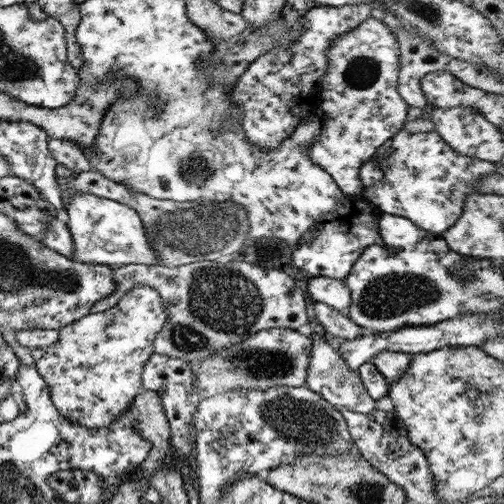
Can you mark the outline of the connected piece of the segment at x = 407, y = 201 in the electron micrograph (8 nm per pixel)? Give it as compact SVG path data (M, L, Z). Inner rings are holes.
M405 128L377 148L374 161L382 169L383 177L378 184L363 190L371 204L382 213L409 218L422 230L438 236L462 216L465 198L475 193L481 180L502 170L497 163L454 152L436 131L411 133Z

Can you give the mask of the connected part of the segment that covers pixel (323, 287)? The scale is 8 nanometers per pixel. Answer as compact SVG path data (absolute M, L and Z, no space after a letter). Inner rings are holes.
M310 277L307 280L306 293L318 302L322 302L331 308L339 310L348 317L352 306L352 295L346 287L345 281L334 280L326 277Z

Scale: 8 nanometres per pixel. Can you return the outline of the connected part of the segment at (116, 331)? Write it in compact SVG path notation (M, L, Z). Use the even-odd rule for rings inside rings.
M134 286L118 302L118 306L105 312L91 313L59 330L58 340L36 362L37 373L44 378L51 392L53 405L68 422L80 424L86 430L112 426L120 414L126 412L142 390L142 373L154 354L153 340L166 323L166 306L158 291L150 286Z

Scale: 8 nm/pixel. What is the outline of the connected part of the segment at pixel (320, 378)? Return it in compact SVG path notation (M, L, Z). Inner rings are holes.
M313 340L310 348L310 361L308 361L308 374L306 386L318 393L326 402L339 410L346 409L354 412L368 414L377 409L376 402L364 388L360 375L357 371L346 367L339 350L330 347L326 341Z

